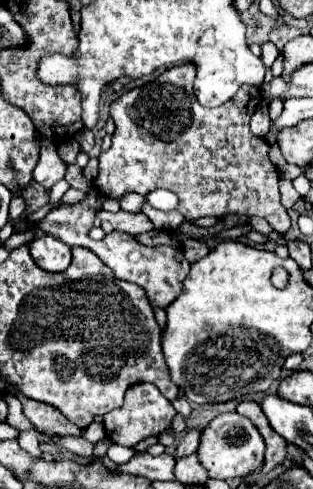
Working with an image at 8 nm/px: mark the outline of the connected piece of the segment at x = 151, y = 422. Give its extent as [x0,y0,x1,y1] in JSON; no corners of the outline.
[104,382,176,446]

